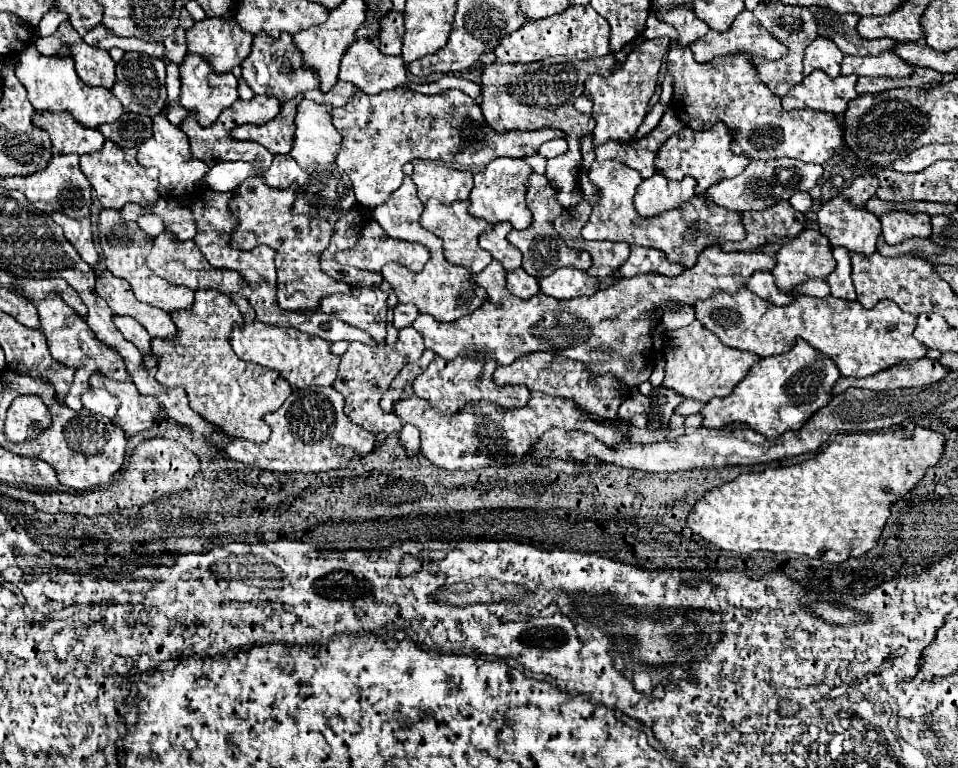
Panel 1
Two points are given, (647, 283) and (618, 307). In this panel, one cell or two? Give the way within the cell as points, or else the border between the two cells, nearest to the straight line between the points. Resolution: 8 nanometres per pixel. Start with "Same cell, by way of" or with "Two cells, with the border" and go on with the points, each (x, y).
Same cell, by way of (628, 291)

